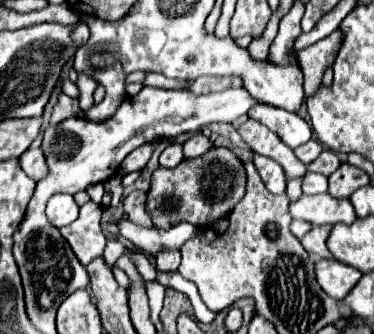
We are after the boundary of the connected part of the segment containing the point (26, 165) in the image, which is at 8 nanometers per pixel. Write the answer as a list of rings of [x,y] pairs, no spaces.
[[[40,148],[36,150],[26,150],[20,158],[20,168],[32,178],[32,180],[42,180],[46,174],[48,174],[48,168],[46,168],[46,160],[44,160],[44,154],[40,152]]]

